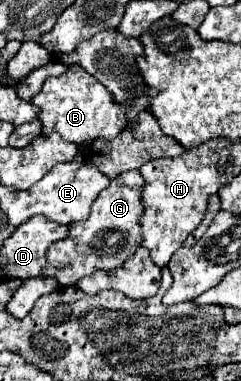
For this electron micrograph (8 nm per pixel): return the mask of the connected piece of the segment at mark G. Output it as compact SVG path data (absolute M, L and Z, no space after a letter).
M129 170L119 174L119 178L111 180L111 184L99 194L93 202L91 214L83 222L69 224L69 236L51 244L47 252L47 266L43 276L53 276L59 280L61 286L73 286L83 276L93 274L95 270L115 270L123 266L127 258L139 248L141 244L141 214L143 214L143 188L145 180L141 178L139 170Z

